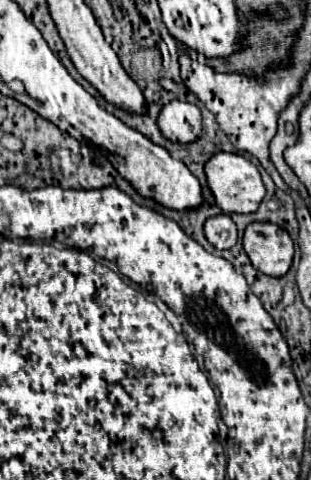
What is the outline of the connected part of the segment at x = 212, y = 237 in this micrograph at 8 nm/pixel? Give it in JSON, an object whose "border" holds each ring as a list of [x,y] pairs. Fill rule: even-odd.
{"border":[[[215,215],[205,221],[205,237],[215,249],[231,249],[237,243],[237,227],[229,215]]]}

